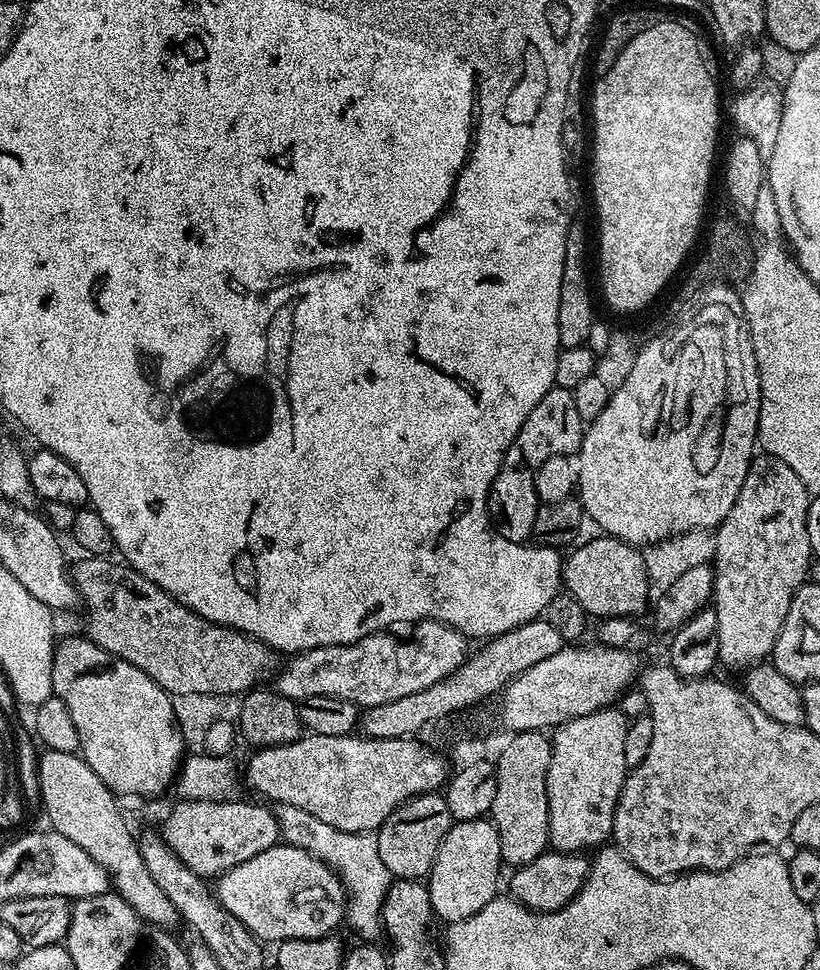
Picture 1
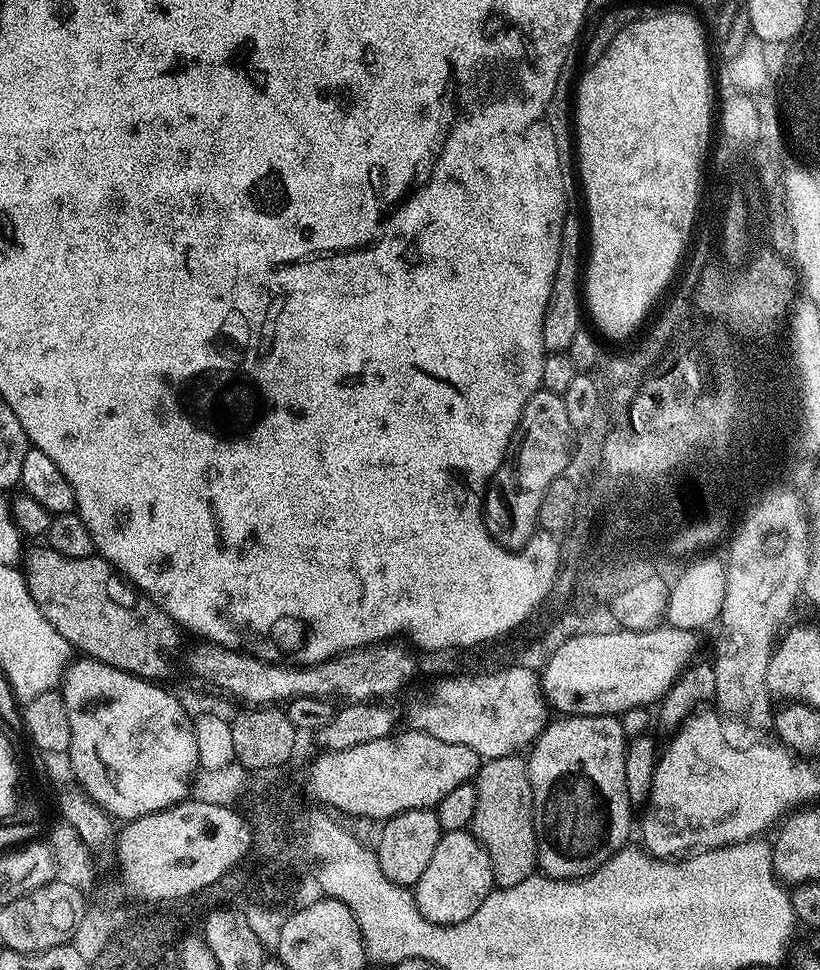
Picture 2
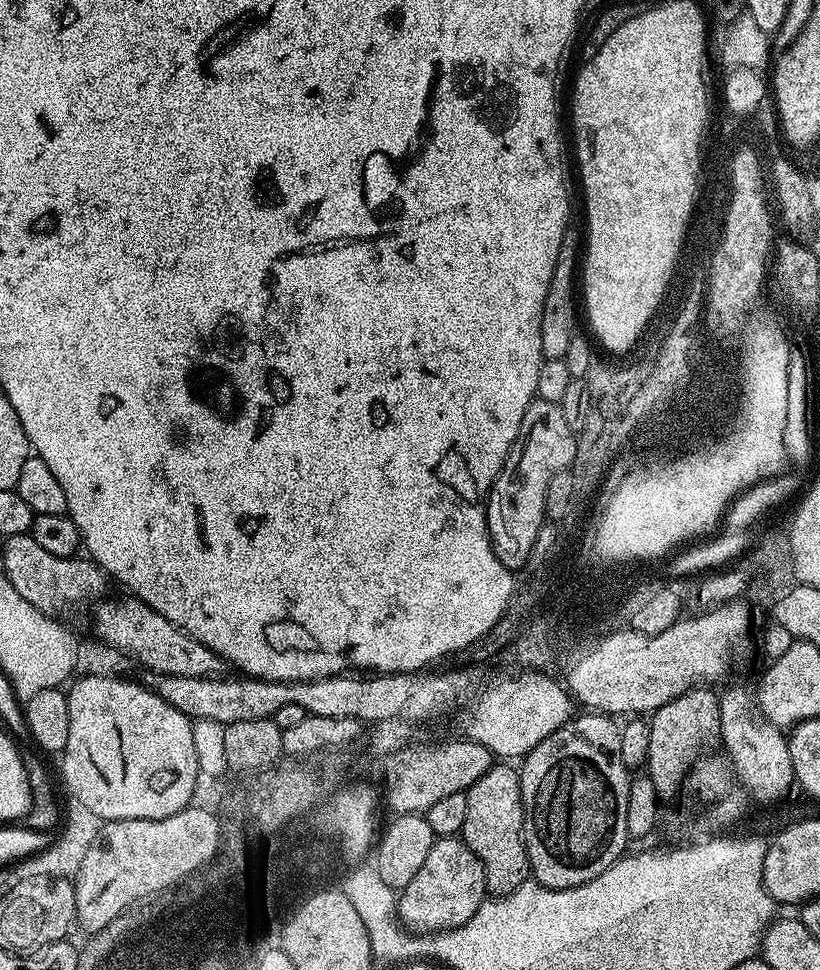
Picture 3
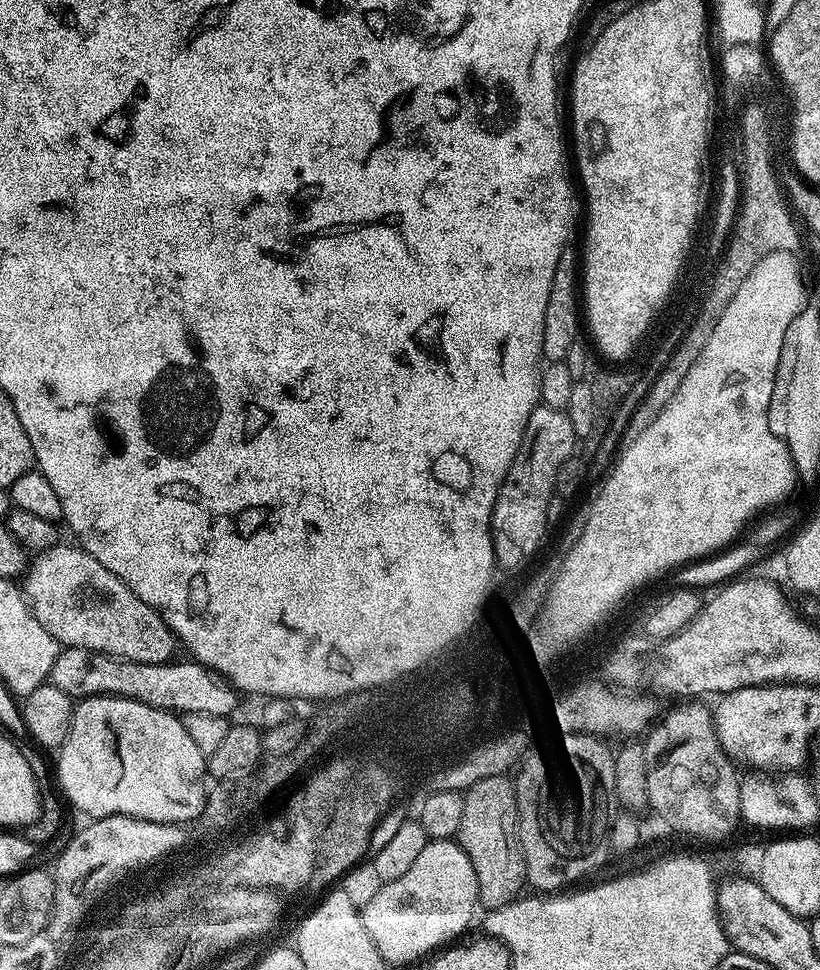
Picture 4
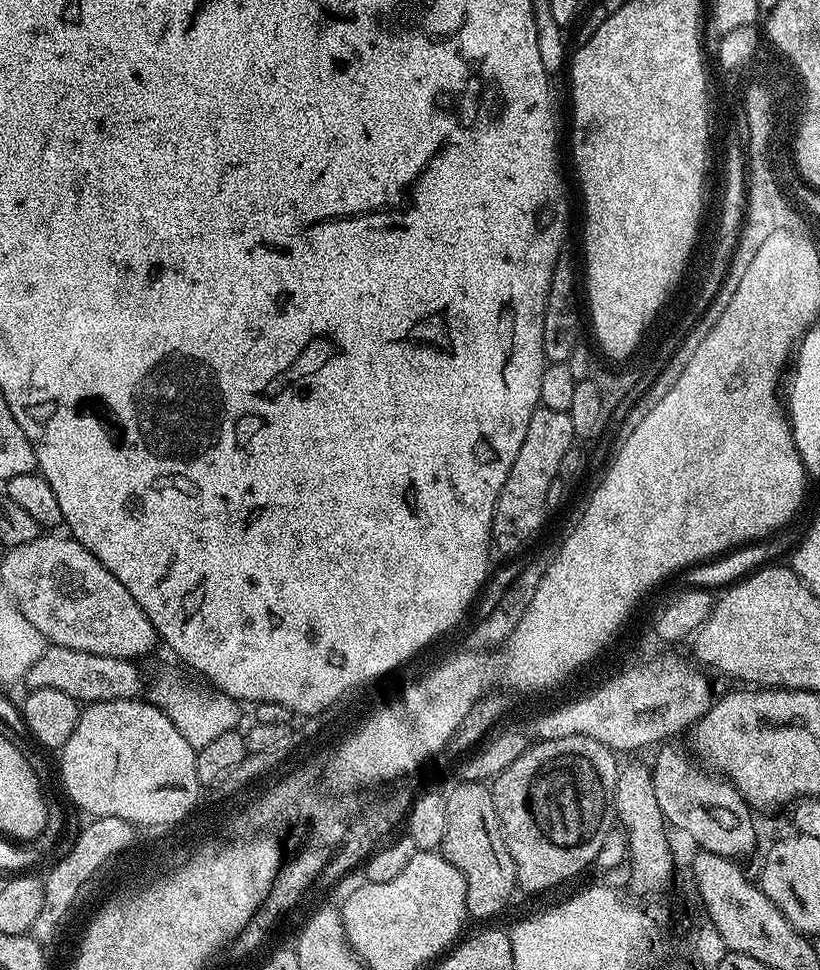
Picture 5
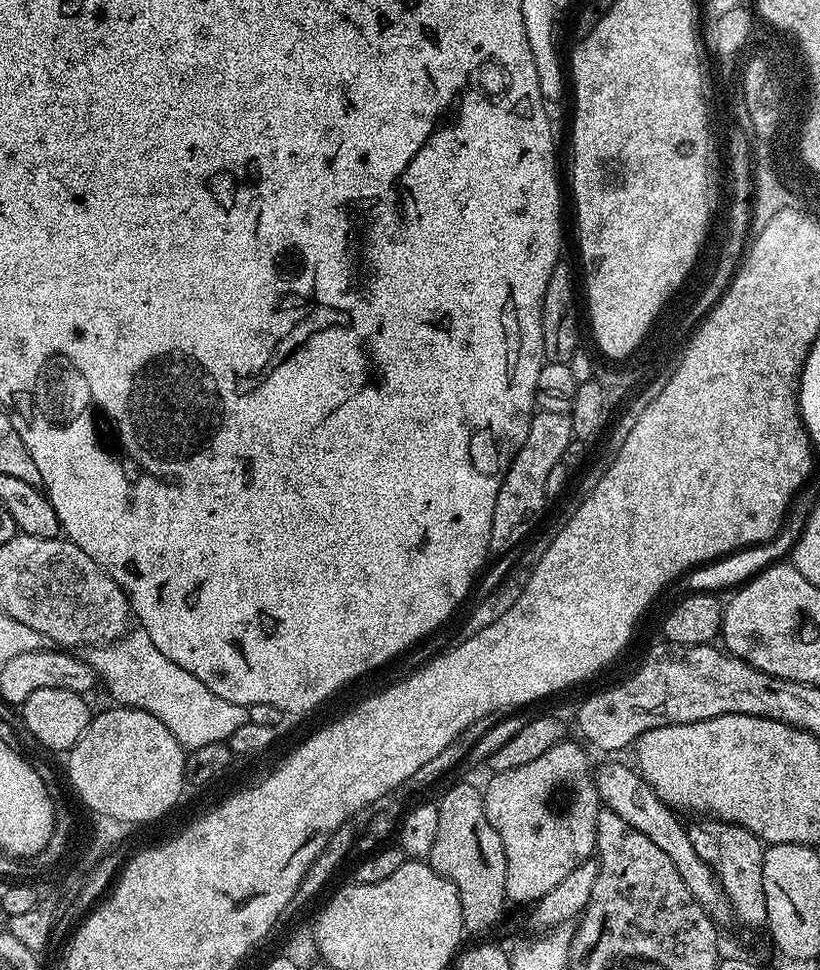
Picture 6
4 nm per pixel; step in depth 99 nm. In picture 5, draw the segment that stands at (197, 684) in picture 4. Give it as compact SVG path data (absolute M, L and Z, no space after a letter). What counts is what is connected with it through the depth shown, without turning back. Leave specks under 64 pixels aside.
M54 644L41 651L38 662L34 662L34 666L30 666L24 675L23 683L28 684L29 689L62 690L62 694L70 694L70 698L84 706L111 700L134 700L146 688L146 680L140 677L136 666L131 660L70 650L66 646Z

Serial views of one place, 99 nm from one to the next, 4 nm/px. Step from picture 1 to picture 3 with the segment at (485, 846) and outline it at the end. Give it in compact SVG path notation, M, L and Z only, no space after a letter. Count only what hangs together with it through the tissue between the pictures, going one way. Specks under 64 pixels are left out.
M446 836L437 839L422 862L422 870L399 893L398 915L409 929L420 934L445 932L448 928L462 926L486 899L484 867L463 839Z

